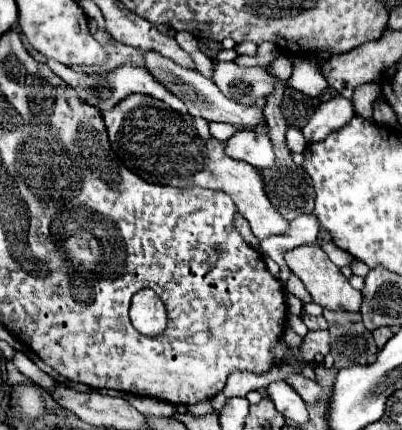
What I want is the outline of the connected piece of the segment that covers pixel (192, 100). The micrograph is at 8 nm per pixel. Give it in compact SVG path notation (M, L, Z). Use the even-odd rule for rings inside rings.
M146 52L144 54L146 58L146 68L152 70L152 74L156 74L156 78L178 98L182 98L182 102L188 106L188 114L192 116L200 116L208 122L226 122L226 124L232 124L232 126L238 126L238 128L244 128L244 130L256 130L258 126L262 126L262 120L264 120L264 114L262 114L262 108L258 106L242 106L230 98L226 98L218 86L214 86L208 78L204 78L200 72L196 70L188 70L188 68L182 68L178 64L174 64L172 60L156 54L156 52Z

